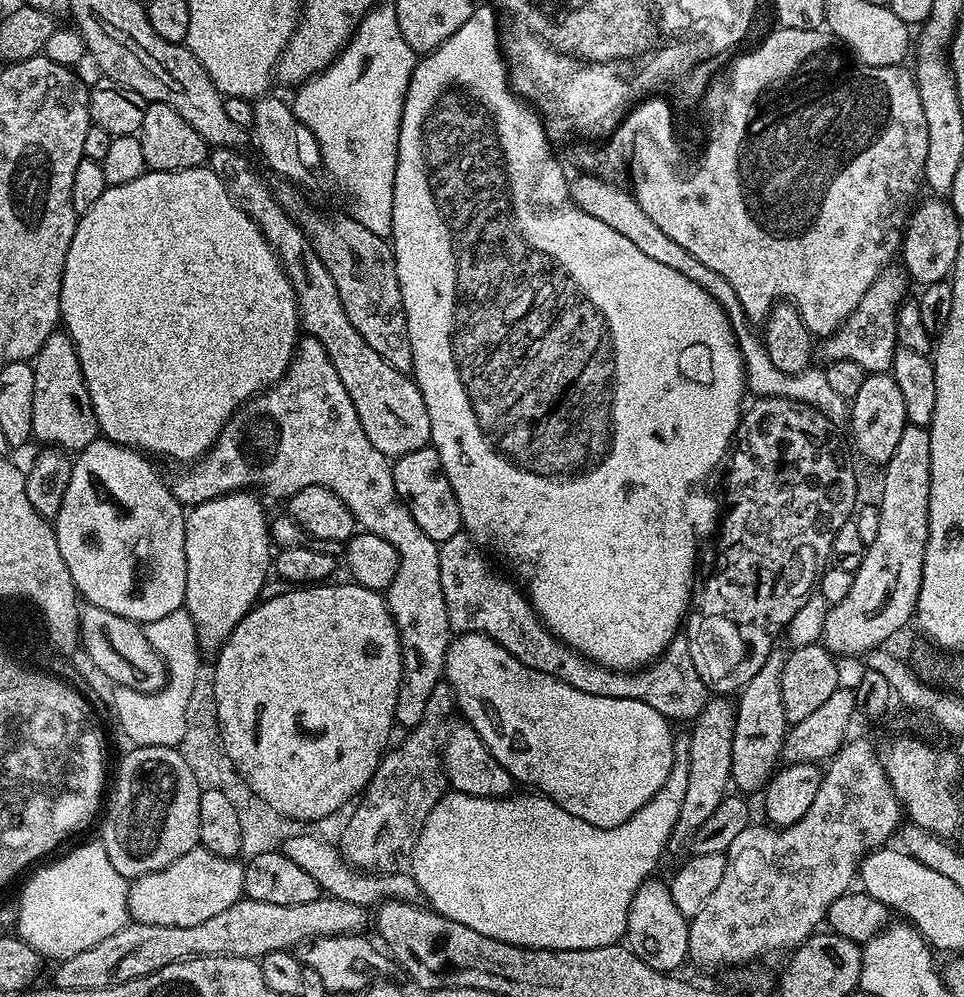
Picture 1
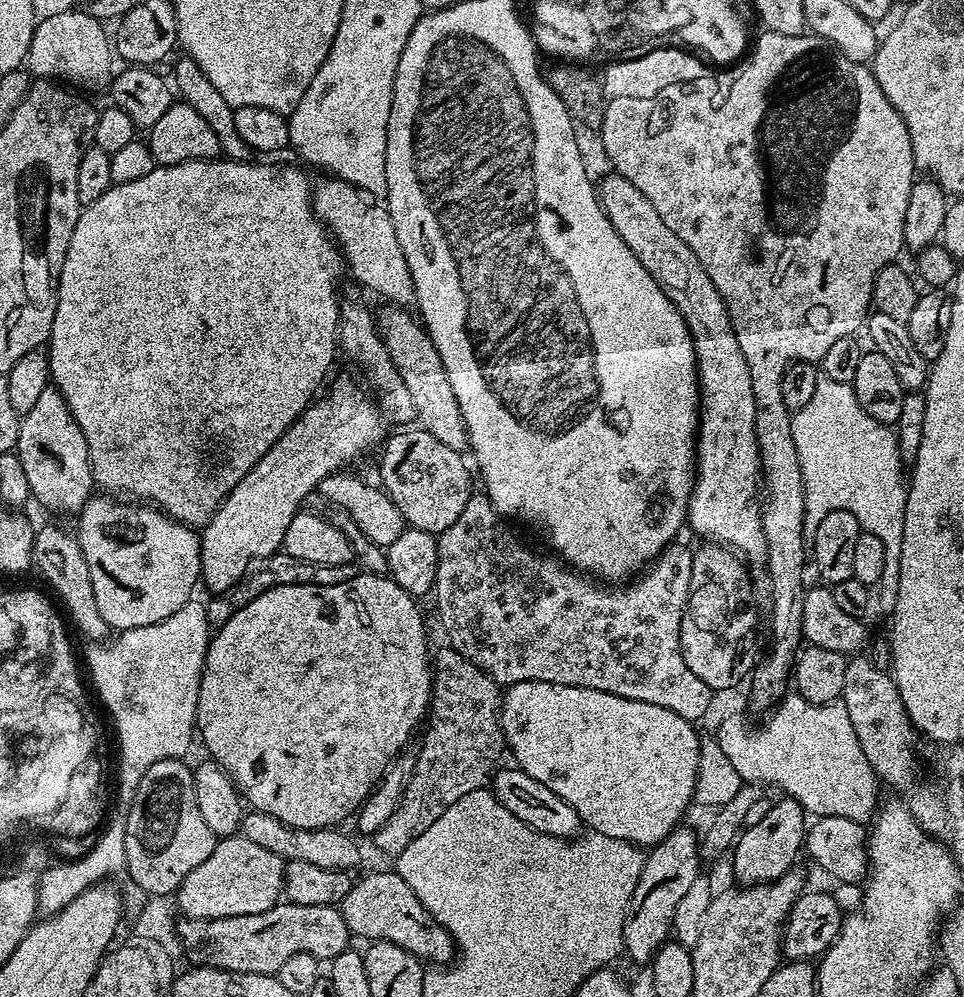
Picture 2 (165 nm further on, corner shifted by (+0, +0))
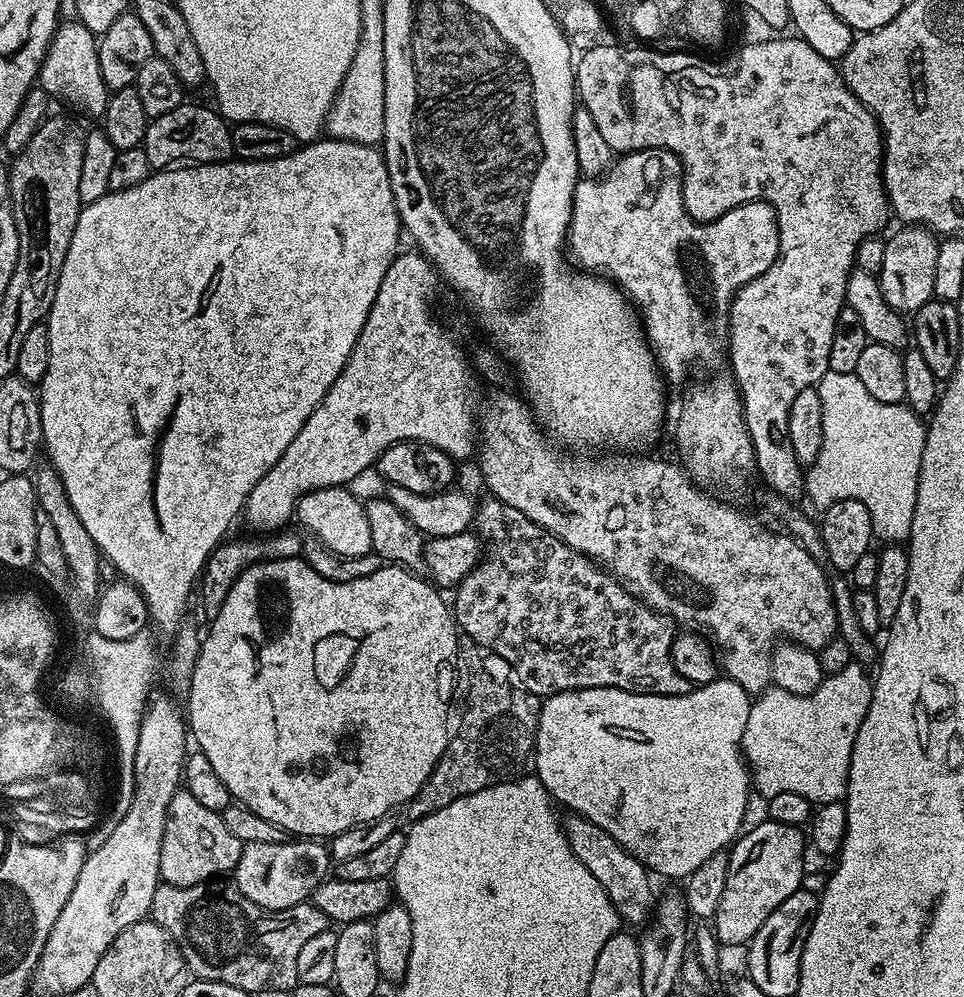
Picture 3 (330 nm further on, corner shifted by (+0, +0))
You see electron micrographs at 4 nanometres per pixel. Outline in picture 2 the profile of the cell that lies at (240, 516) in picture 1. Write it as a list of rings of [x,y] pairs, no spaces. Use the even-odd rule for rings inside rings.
[[[340,380],[324,397],[308,405],[308,409],[301,414],[294,423],[262,454],[262,458],[230,490],[230,494],[218,506],[218,510],[203,525],[199,533],[200,538],[200,574],[203,587],[209,588],[209,593],[219,594],[230,590],[243,576],[261,560],[281,551],[286,526],[294,522],[297,512],[301,511],[304,499],[319,489],[322,478],[341,471],[351,460],[359,458],[363,452],[379,445],[385,439],[386,421],[380,414],[380,409],[373,397],[363,387],[359,388],[352,380]]]

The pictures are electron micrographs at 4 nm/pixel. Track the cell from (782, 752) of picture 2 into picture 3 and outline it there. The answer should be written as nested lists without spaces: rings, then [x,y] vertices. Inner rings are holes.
[[[853,662],[823,677],[819,687],[808,695],[794,695],[775,686],[766,688],[753,701],[746,718],[741,752],[749,766],[753,787],[768,799],[780,793],[802,794],[813,804],[835,803],[847,793],[849,758],[853,742],[872,701],[872,685],[865,670]]]

